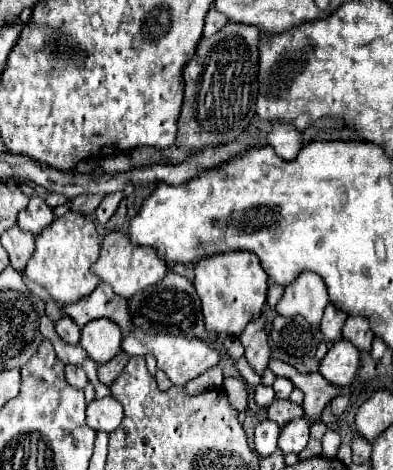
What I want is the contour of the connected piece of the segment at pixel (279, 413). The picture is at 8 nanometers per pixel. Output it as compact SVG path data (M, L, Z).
M274 399L266 411L268 411L268 417L274 419L280 427L286 425L286 421L304 415L304 409L296 403L292 403L290 399Z

